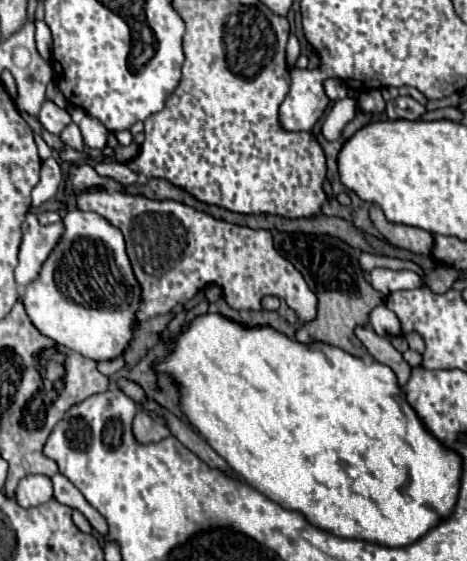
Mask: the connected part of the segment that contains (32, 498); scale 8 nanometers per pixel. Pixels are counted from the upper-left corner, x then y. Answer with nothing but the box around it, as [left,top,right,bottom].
[16,475,53,509]

